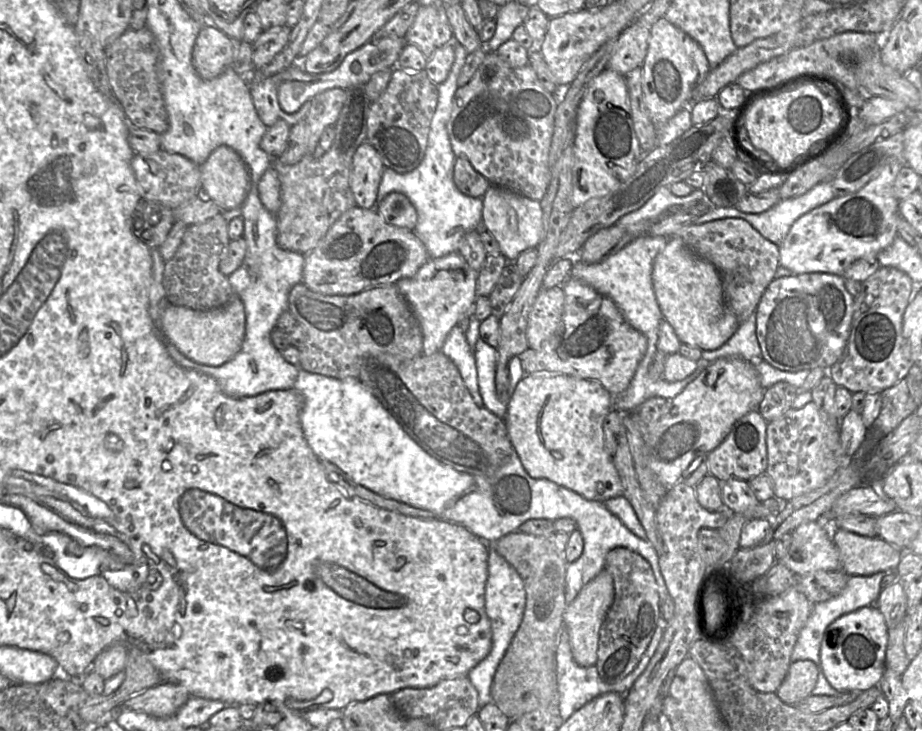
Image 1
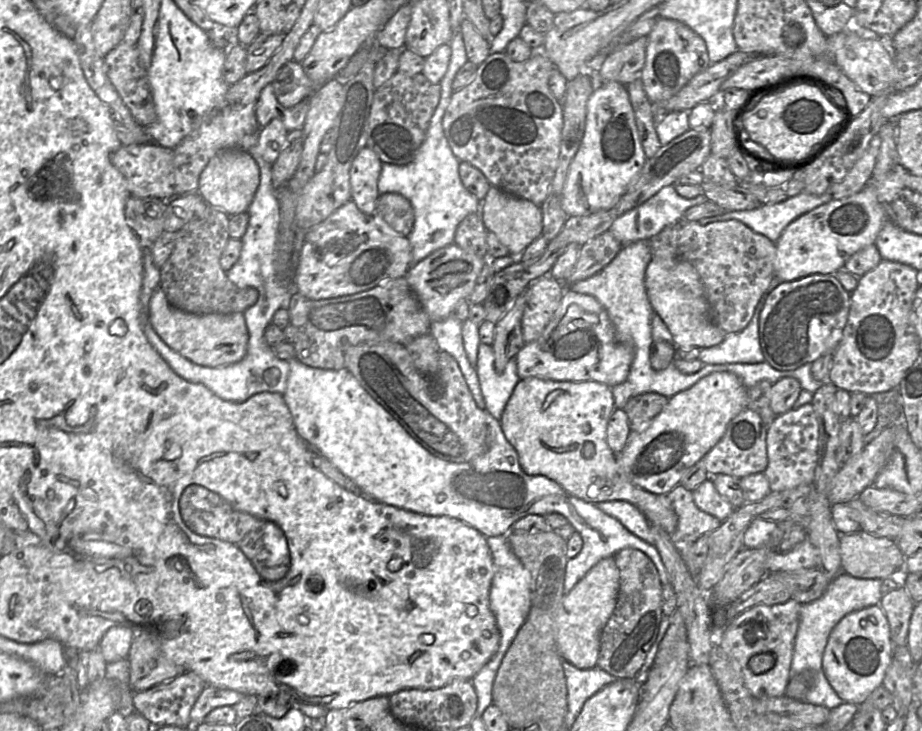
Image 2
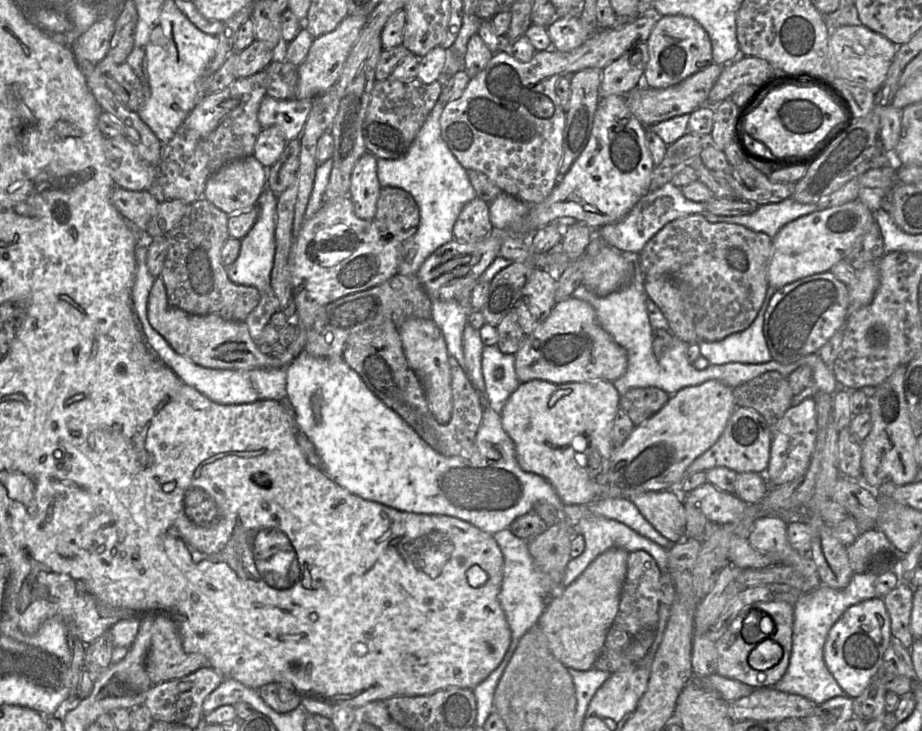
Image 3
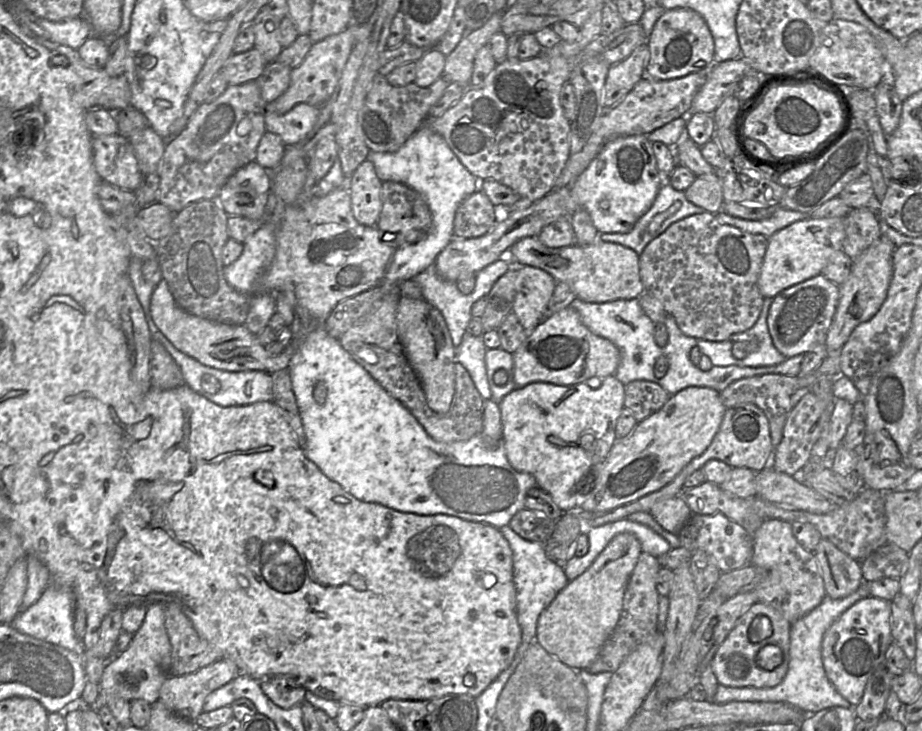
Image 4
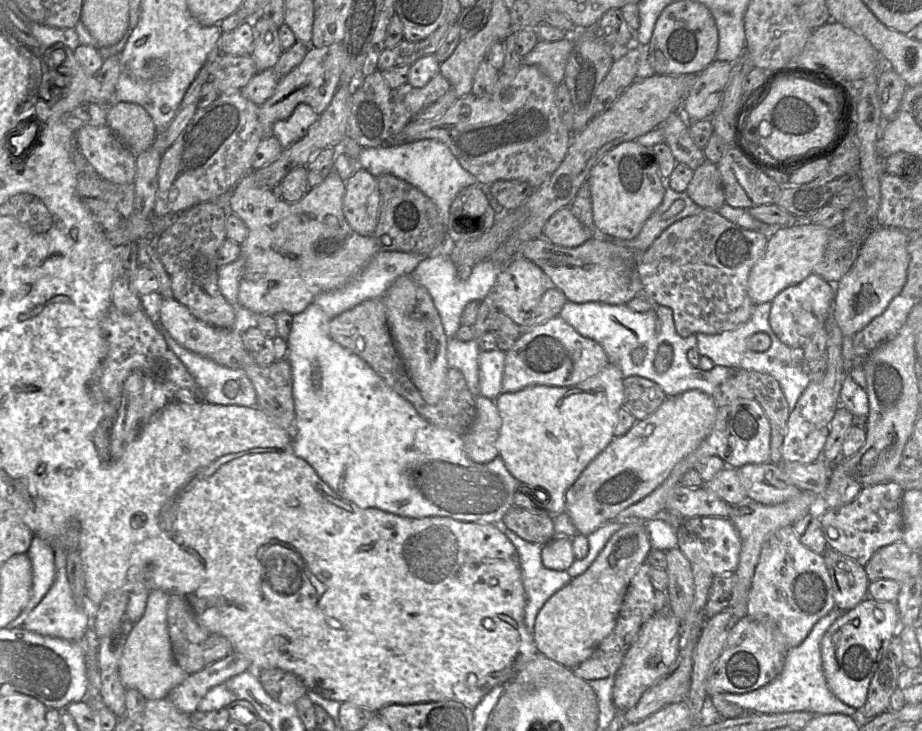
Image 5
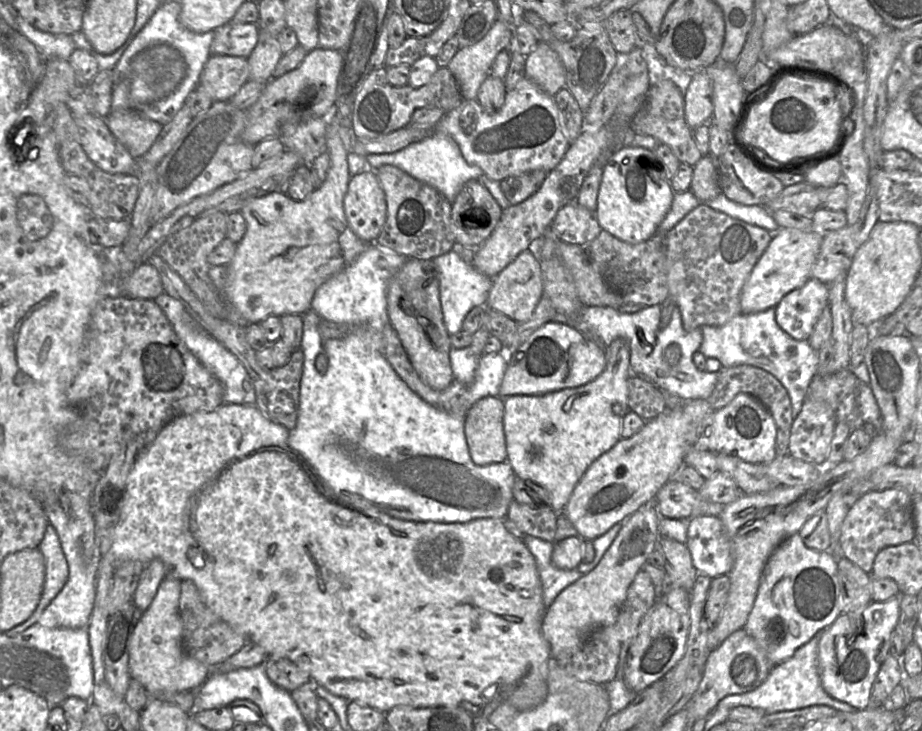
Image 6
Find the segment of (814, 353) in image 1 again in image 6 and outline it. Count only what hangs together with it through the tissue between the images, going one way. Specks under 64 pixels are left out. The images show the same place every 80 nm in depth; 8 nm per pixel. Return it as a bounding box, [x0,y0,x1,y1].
[775,277,829,340]

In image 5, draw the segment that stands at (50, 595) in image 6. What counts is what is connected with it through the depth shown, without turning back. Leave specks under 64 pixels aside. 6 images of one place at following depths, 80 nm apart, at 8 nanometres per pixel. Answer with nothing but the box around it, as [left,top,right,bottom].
[7,537,56,628]

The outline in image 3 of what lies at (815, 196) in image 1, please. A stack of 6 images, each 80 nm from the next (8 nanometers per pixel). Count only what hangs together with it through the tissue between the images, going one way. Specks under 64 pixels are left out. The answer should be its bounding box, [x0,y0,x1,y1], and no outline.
[703,197,817,239]

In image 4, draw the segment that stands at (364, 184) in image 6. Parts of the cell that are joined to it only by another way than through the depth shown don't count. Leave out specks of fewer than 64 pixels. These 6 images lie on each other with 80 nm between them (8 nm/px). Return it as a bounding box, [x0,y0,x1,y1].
[345,159,382,226]

